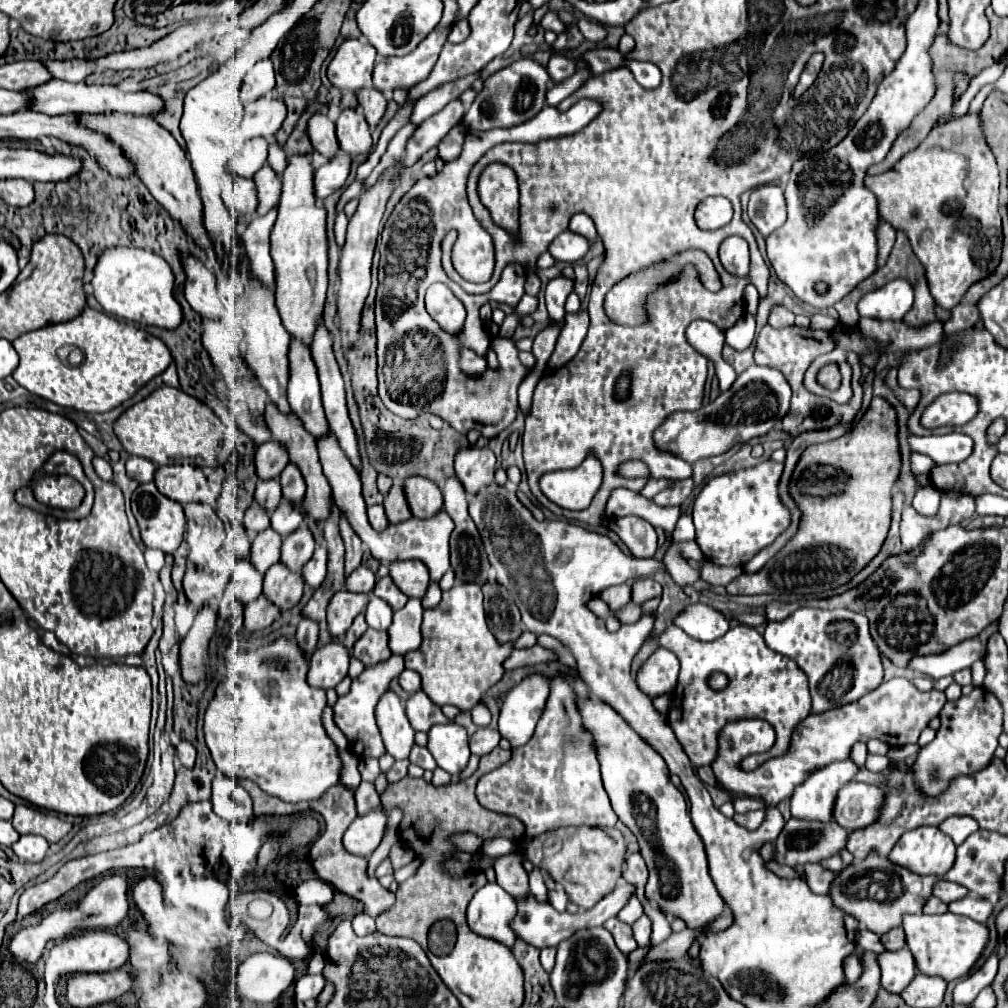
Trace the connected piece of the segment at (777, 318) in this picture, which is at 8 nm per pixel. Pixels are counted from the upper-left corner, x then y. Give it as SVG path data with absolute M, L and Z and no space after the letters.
M774 308L770 314L768 324L772 328L786 328L786 326L794 326L794 314L786 308Z

